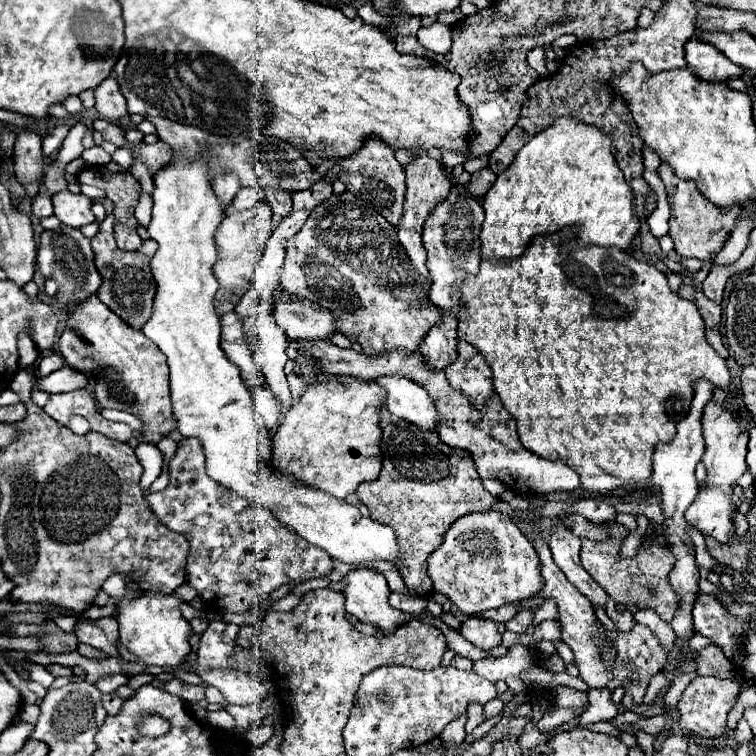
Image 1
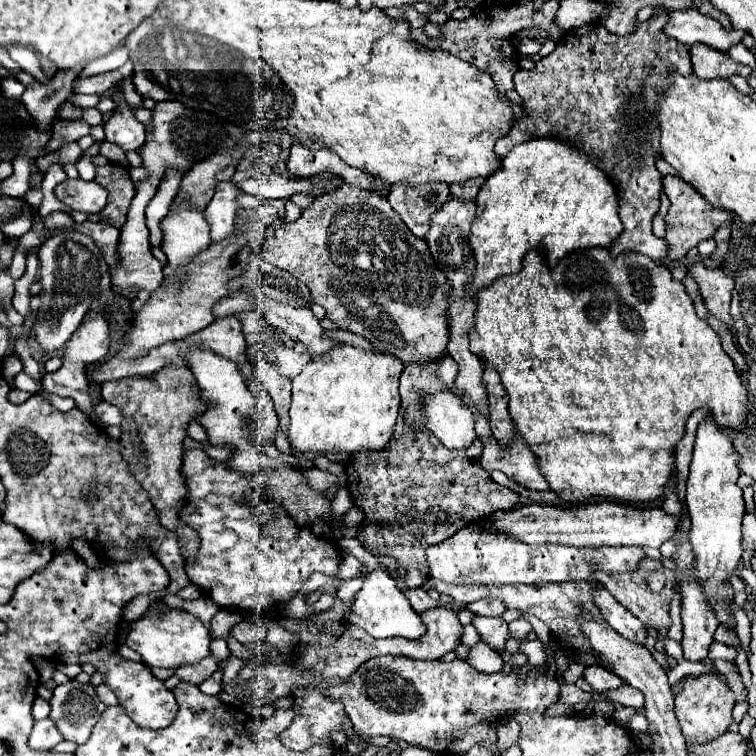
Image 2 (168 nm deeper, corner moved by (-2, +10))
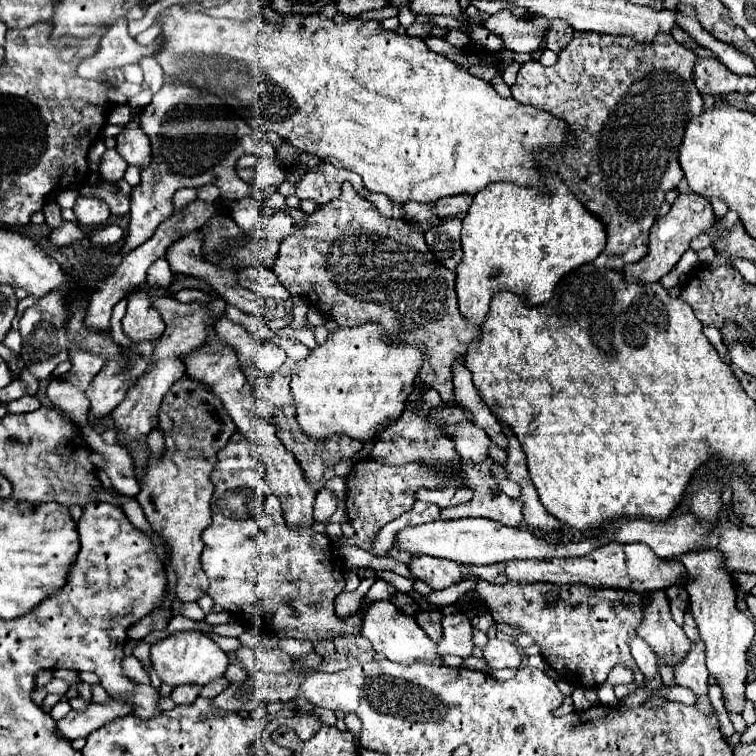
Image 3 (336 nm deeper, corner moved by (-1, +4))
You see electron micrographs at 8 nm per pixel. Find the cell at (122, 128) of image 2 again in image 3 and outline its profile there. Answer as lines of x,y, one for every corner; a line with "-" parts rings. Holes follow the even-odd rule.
125,128
121,134
115,136
117,152
125,158
127,164
135,164
143,168
151,156
151,146
147,134
141,128

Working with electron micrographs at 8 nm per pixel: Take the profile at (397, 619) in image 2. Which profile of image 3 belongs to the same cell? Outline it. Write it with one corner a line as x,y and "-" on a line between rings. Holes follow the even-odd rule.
381,600
381,602
373,602
367,608
363,608
359,634
371,642
377,654
383,654
391,662
411,664
415,660
427,660
429,664
435,664
435,666
441,664
441,658
435,656
435,642
421,630
421,626
415,622
413,616
399,610
393,602

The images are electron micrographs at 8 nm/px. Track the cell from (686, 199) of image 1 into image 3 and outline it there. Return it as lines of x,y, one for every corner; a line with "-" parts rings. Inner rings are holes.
679,194
675,198
675,202
671,204
669,214
661,216
653,228
651,228
651,242
649,242
649,254
635,262
635,264
627,264
623,268
627,280
641,280
641,282
657,282
661,280
667,272
671,272
671,268
681,260
681,256
689,250
689,244
695,236
705,234
713,224
715,224
717,216
713,212
713,206
709,204
707,198
701,198
697,194

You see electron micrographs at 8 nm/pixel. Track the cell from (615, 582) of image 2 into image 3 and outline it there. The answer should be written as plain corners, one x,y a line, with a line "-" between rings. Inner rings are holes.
655,590
643,596
641,600
641,610
643,610
643,620
637,628
637,634
655,648
657,660
665,662
669,666
687,652
689,638
685,636
683,628
675,624
671,610
669,610
669,598
665,590

